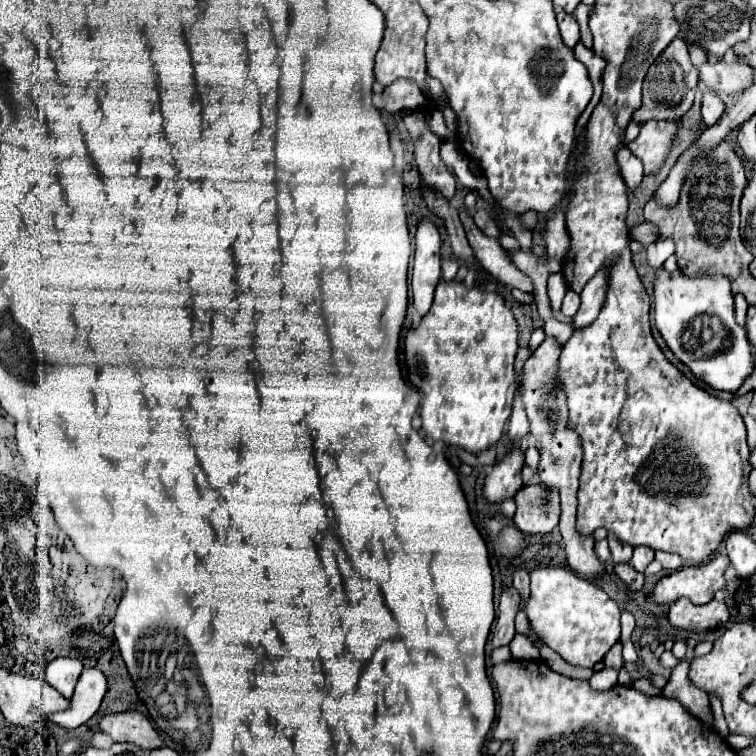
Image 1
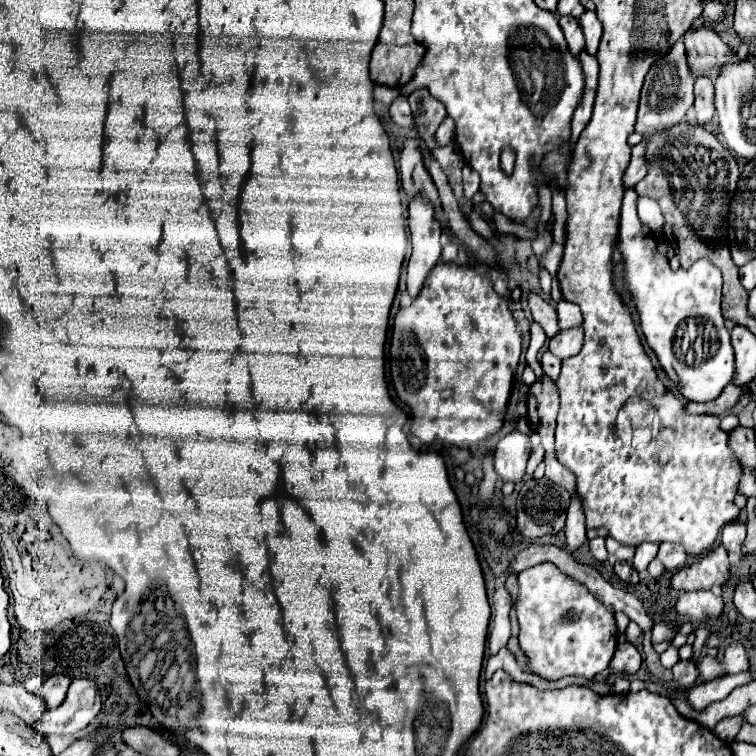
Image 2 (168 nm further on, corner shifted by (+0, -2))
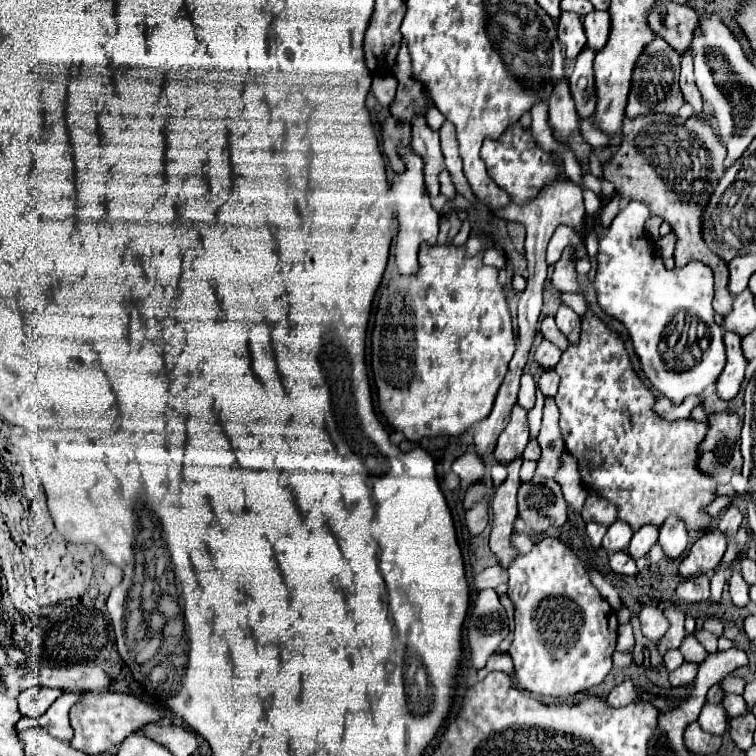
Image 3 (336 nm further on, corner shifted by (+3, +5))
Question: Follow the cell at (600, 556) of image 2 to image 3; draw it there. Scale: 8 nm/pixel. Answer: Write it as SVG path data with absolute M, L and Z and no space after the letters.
M595 521L587 523L587 535L589 535L589 539L591 539L593 549L599 549L599 547L601 547L601 539L603 539L605 531L607 531L607 527L601 525L601 523L595 523Z

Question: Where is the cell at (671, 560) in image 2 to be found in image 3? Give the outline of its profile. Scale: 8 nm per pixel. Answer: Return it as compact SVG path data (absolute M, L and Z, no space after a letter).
M675 515L667 517L667 521L659 527L659 543L667 557L671 557L671 559L681 557L689 543L685 523Z

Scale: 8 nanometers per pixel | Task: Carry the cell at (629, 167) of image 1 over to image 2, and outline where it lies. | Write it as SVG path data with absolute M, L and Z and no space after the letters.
M628 188L624 194L622 214L620 214L620 242L618 248L622 250L626 262L626 280L628 290L636 302L640 312L640 326L650 344L656 352L660 366L666 370L668 378L680 388L684 398L692 402L708 402L720 396L720 392L734 380L734 348L730 344L730 330L724 326L722 316L722 276L714 264L708 260L696 260L690 270L670 270L670 264L664 256L656 252L656 236L652 230L640 222L636 210L638 194L634 188Z

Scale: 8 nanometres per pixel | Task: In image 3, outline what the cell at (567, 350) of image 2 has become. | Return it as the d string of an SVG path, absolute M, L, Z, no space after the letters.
M543 339L543 343L535 351L535 363L543 369L553 369L559 363L559 357L559 349L555 349L555 345L551 345L547 339Z

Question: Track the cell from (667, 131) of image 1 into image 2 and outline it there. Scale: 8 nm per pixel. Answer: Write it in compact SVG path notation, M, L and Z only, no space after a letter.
M642 140L640 144L636 144L632 148L632 160L630 160L630 166L626 168L626 174L624 174L624 186L630 188L634 186L636 182L640 182L646 172L648 172L648 162L646 162L646 140Z

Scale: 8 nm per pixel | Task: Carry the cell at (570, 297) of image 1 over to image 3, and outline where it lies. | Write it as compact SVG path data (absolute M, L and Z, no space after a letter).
M561 305L557 315L555 315L555 321L557 321L557 327L559 331L569 339L569 343L577 343L579 341L579 333L581 333L581 319L567 307L567 305Z

